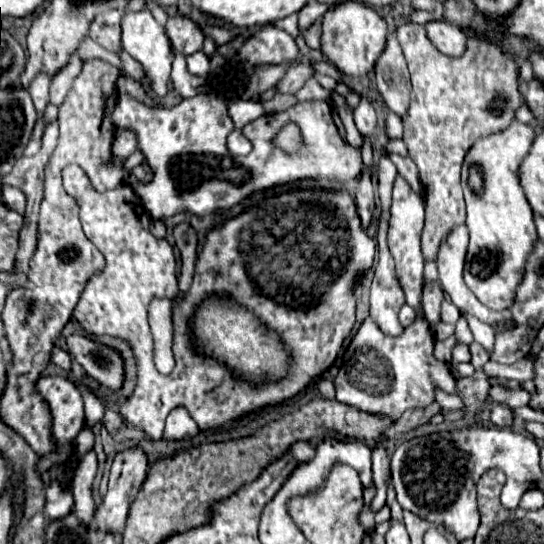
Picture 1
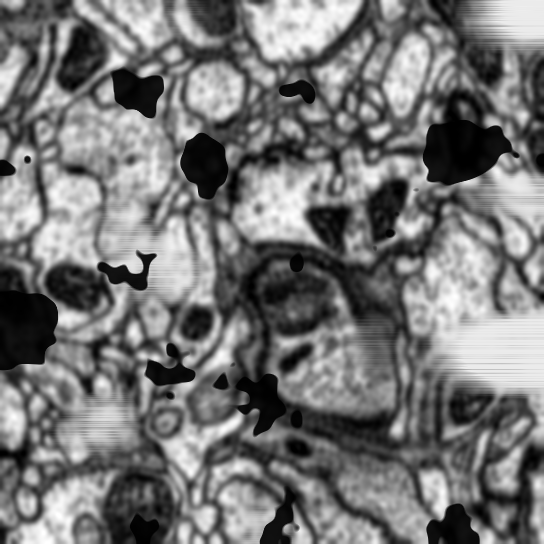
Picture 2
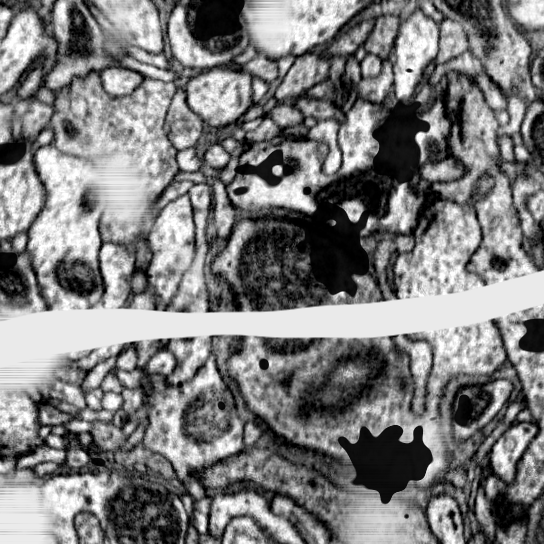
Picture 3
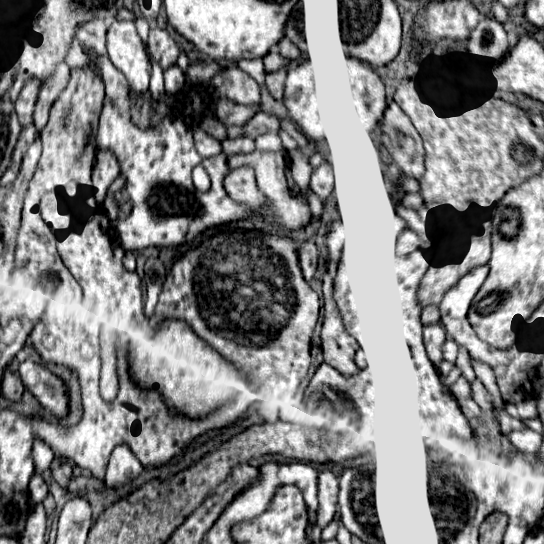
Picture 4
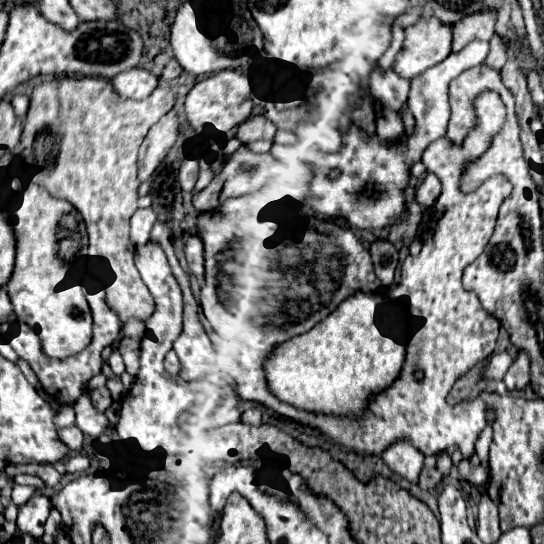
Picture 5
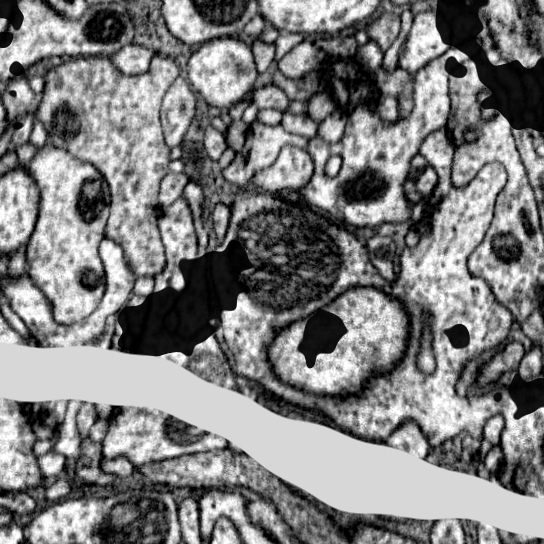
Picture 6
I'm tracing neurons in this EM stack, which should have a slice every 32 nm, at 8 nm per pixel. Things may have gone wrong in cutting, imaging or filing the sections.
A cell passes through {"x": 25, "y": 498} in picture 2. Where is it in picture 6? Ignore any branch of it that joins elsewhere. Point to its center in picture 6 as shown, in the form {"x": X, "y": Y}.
{"x": 7, "y": 543}

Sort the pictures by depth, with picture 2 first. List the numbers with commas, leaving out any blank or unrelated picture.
2, 3, 1, 4, 6, 5

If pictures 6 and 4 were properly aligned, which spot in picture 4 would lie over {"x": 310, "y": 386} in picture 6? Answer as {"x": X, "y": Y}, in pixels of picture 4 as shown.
{"x": 211, "y": 415}

